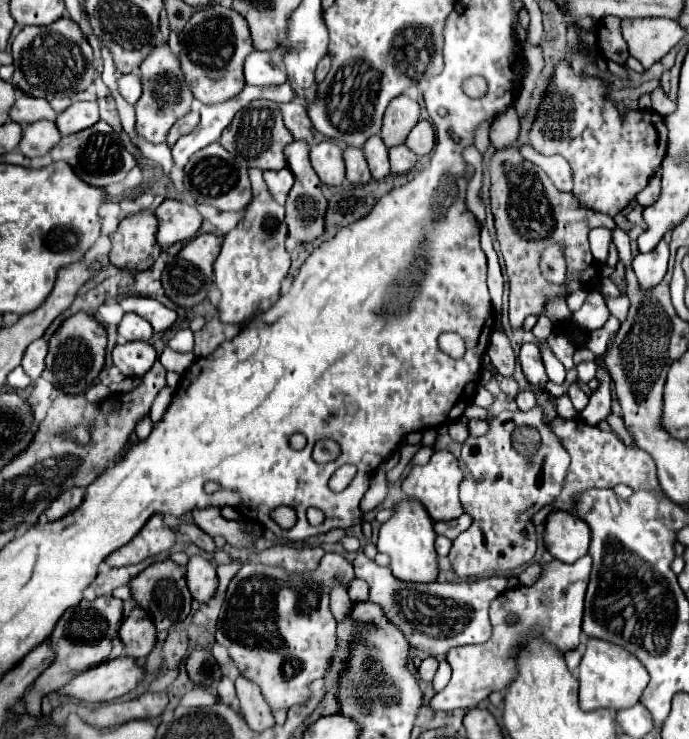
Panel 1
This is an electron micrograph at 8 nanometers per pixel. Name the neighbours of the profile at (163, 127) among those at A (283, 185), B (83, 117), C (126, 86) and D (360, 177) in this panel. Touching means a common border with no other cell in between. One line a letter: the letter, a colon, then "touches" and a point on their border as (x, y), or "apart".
A: apart
B: apart
C: touches (141, 88)
D: apart

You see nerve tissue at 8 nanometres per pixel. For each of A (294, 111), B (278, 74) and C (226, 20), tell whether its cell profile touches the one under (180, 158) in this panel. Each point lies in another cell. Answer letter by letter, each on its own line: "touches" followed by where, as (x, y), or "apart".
A: touches (288, 101)
B: touches (266, 86)
C: touches (223, 101)

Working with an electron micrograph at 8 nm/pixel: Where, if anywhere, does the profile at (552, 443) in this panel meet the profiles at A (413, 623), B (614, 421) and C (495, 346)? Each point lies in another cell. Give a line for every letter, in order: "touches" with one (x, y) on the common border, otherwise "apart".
A: touches (486, 576)
B: apart
C: apart

